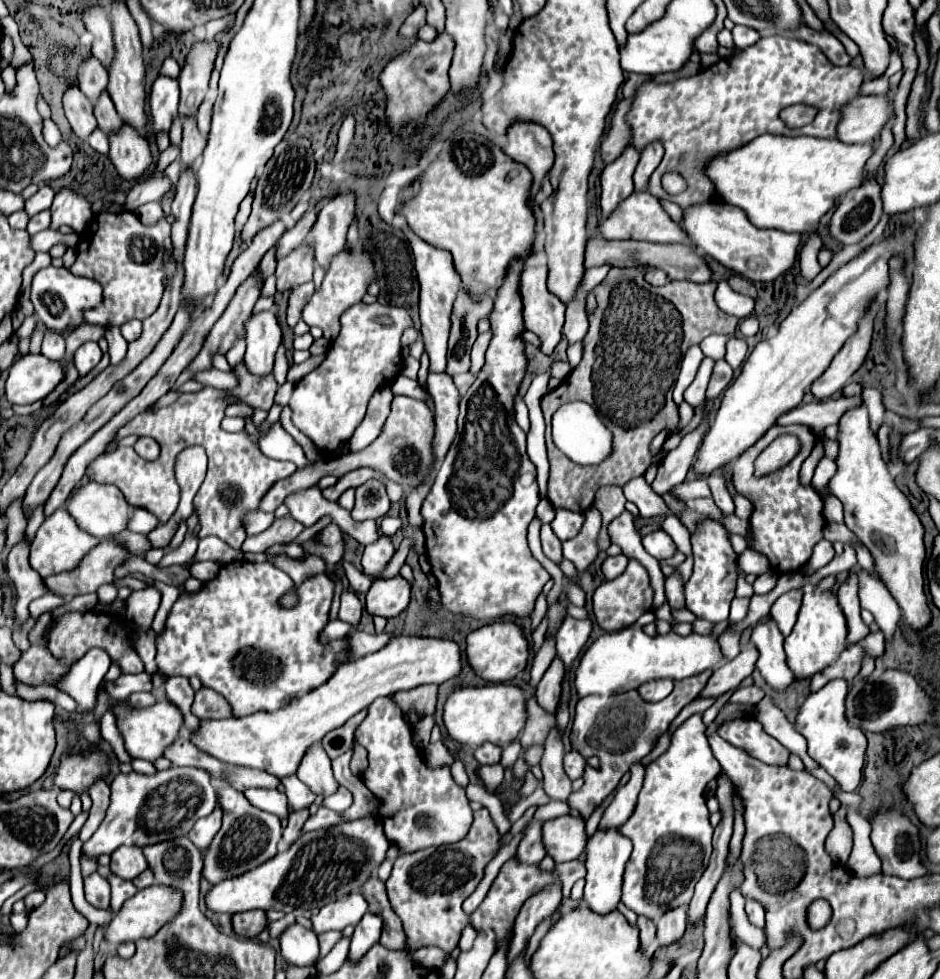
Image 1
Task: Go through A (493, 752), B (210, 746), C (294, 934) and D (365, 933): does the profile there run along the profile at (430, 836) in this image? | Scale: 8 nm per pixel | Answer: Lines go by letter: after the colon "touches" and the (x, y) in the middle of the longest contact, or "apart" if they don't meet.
A: apart
B: touches (378, 698)
C: apart
D: apart

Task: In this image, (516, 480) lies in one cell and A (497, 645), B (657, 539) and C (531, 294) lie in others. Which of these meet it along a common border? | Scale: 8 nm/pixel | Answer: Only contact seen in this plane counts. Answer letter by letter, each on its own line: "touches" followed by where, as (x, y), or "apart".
A: touches (505, 617)
B: apart
C: touches (521, 298)

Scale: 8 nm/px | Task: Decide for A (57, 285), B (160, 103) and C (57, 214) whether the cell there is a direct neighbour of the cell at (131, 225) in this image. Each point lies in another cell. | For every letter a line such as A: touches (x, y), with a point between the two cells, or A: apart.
A: touches (92, 280)
B: apart
C: touches (88, 225)

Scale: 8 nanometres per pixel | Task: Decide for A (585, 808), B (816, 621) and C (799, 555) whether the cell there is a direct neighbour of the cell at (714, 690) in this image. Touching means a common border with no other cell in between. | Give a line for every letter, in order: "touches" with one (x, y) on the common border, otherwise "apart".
A: touches (706, 683)
B: apart
C: apart

